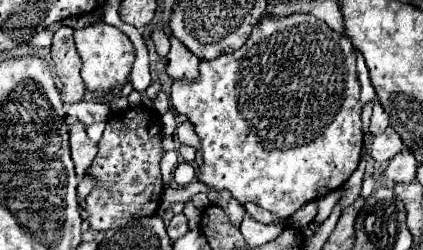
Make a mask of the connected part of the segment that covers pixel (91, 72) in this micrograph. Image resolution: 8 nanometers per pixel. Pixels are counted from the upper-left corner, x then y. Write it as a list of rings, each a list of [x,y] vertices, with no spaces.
[[[96,23],[90,27],[74,29],[74,37],[76,37],[76,49],[82,57],[82,81],[88,91],[98,93],[102,97],[114,89],[120,89],[128,81],[134,63],[134,47],[120,29],[108,23]]]

